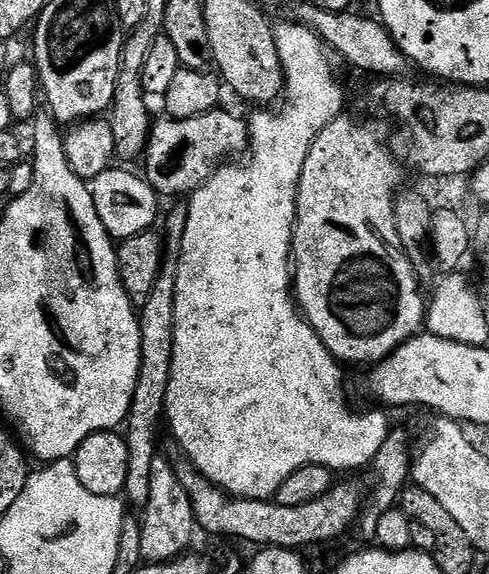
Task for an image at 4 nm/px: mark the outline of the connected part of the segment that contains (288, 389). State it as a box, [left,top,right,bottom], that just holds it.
[164,19,392,501]

